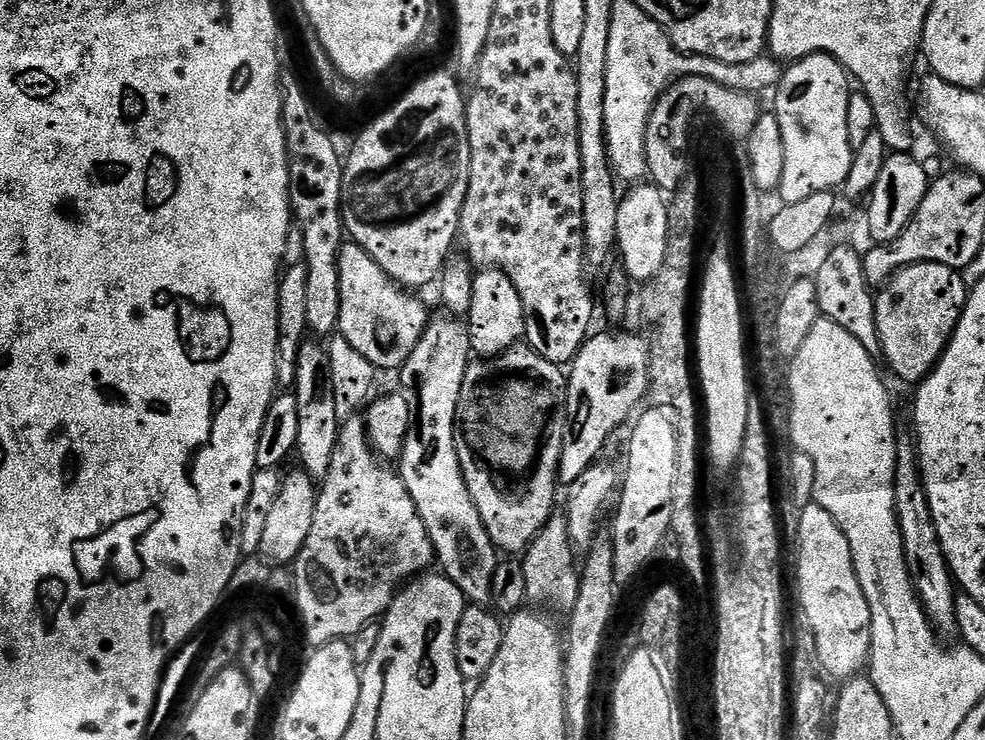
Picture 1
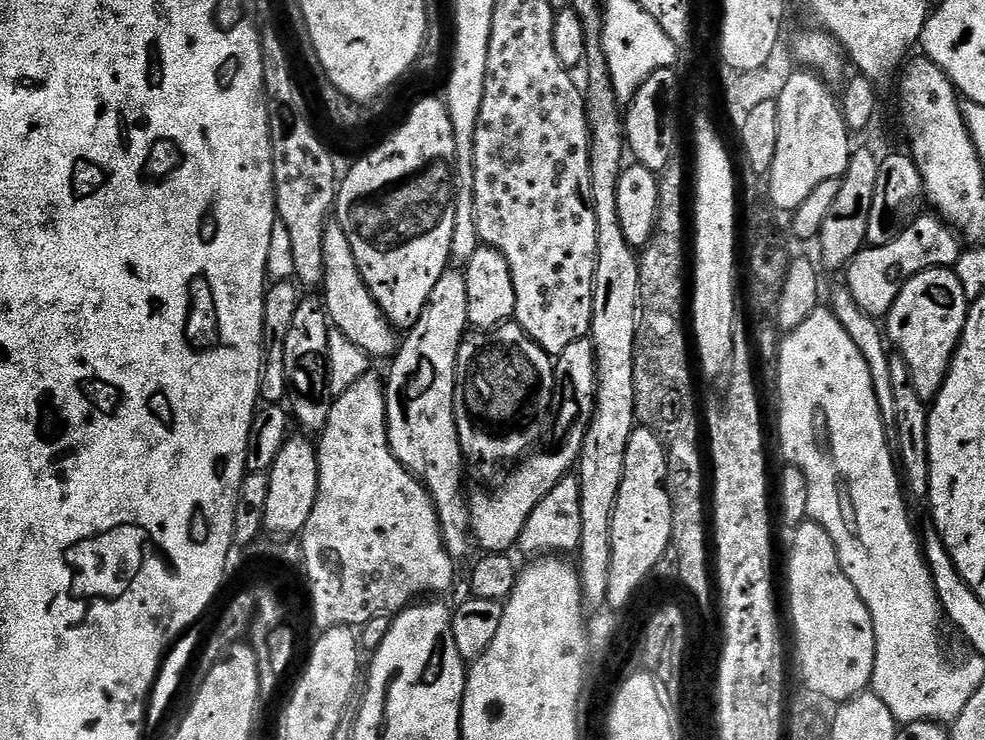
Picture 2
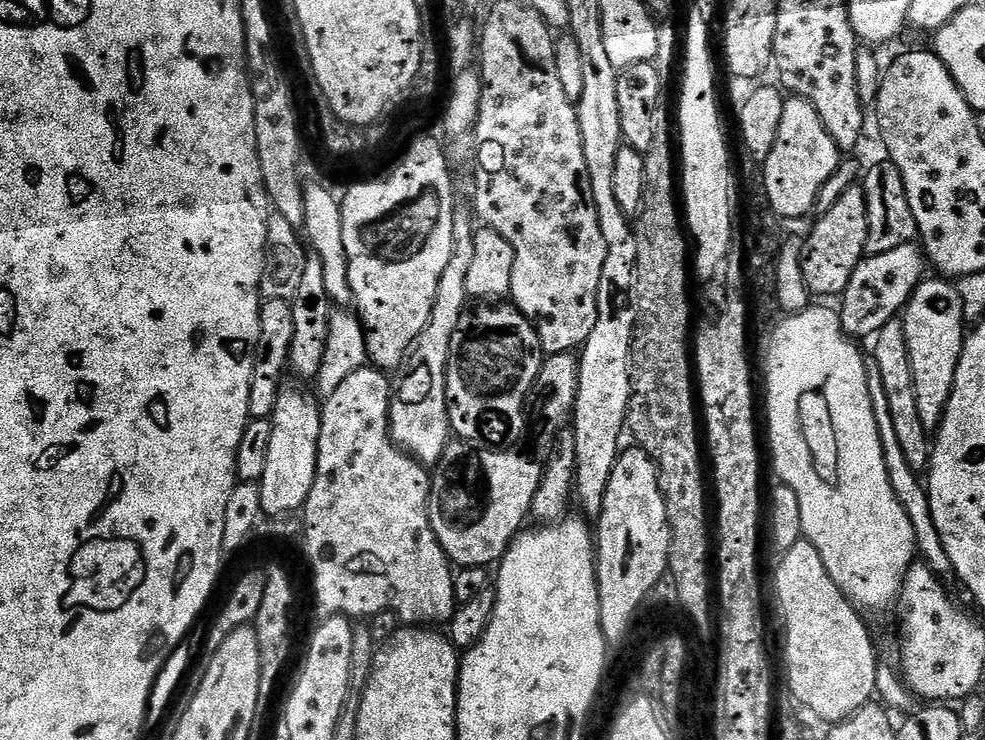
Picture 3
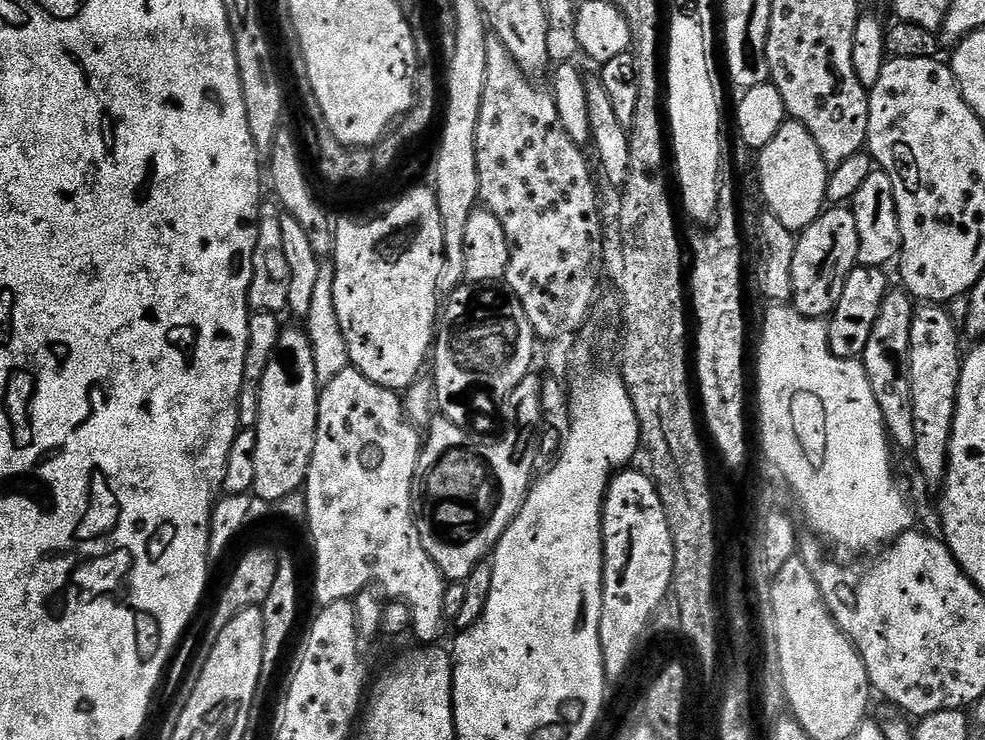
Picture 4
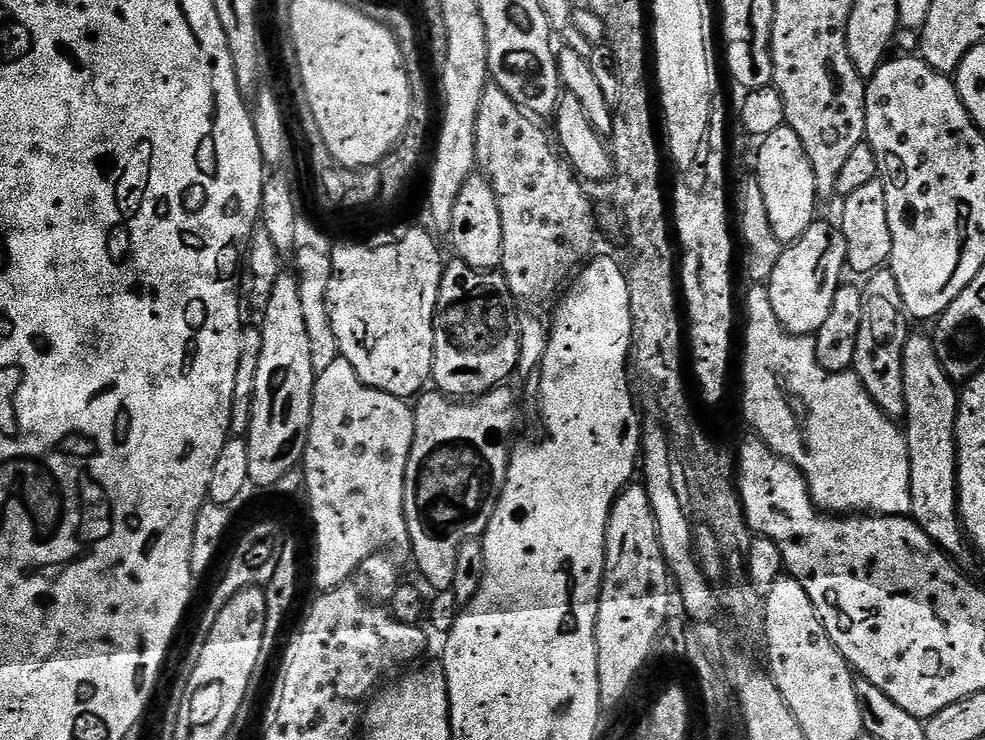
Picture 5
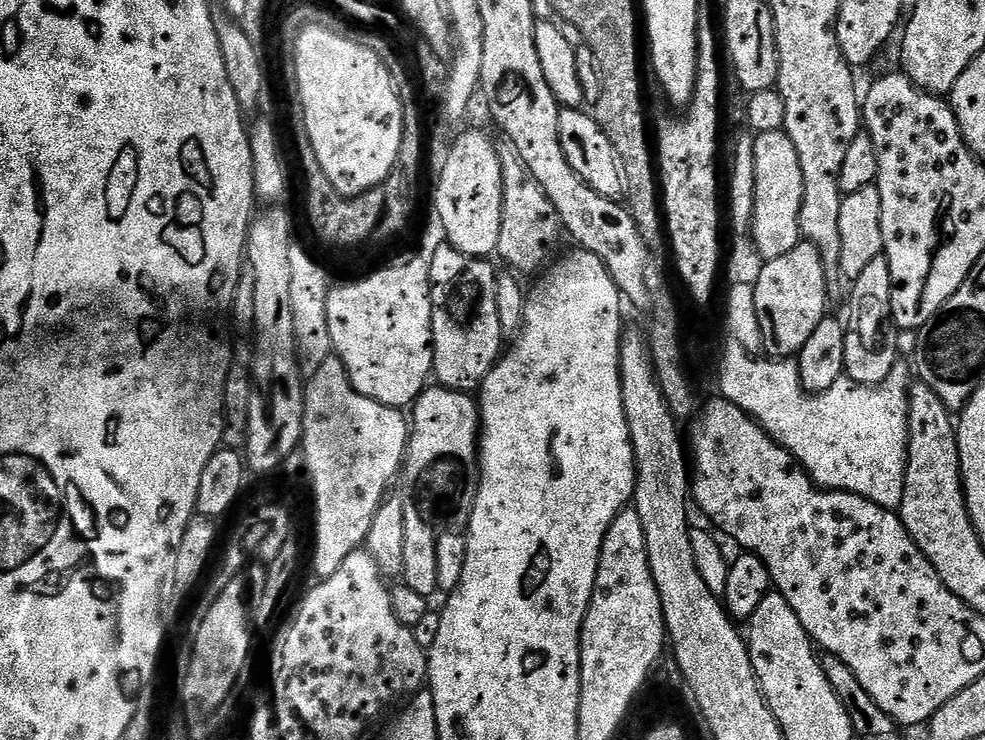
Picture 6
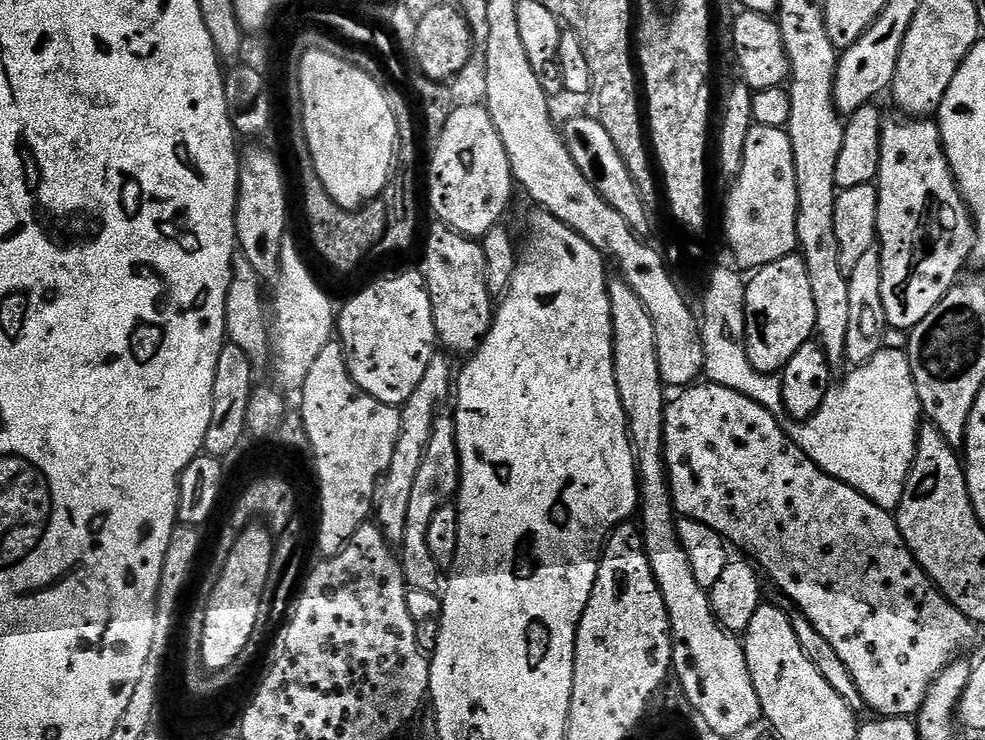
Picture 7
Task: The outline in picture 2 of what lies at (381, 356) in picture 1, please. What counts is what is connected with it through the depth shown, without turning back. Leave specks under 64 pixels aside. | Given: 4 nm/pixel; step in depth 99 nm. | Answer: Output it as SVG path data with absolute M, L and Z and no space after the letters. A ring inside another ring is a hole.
M343 238L331 241L324 249L324 282L322 285L322 303L328 313L331 327L337 328L354 346L358 346L370 358L396 355L398 332L389 324L382 310L374 302L368 287L364 285L362 274L354 262L354 252L350 250L350 242Z

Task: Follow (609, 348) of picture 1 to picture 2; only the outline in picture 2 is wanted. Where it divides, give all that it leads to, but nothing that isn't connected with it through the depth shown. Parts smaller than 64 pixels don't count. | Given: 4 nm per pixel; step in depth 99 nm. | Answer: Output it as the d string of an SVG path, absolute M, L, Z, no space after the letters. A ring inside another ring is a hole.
M585 338L566 346L560 356L555 357L553 368L555 370L555 397L558 403L558 412L560 408L560 417L555 417L554 428L556 424L556 437L552 440L548 452L537 451L529 455L508 476L508 481L491 496L488 492L480 492L476 497L470 500L470 527L472 530L472 539L477 545L484 547L485 553L507 553L509 550L517 547L517 540L522 534L522 528L526 525L526 520L530 518L531 511L535 506L545 498L546 494L562 482L564 476L569 475L577 467L577 461L580 459L580 452L583 450L584 436L592 422L592 416L595 411L596 396L596 358L594 346L591 339Z

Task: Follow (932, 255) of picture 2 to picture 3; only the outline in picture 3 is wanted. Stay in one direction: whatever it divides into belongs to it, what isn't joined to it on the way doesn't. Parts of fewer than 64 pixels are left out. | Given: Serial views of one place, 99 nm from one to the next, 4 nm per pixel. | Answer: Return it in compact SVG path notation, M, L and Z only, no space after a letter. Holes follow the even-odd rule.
M916 242L886 250L886 254L865 255L854 274L850 274L850 282L838 300L840 327L844 329L844 335L849 338L872 338L882 330L882 326L886 326L886 322L897 319L898 313L911 298L912 291L925 279L924 268L926 257L921 245Z

